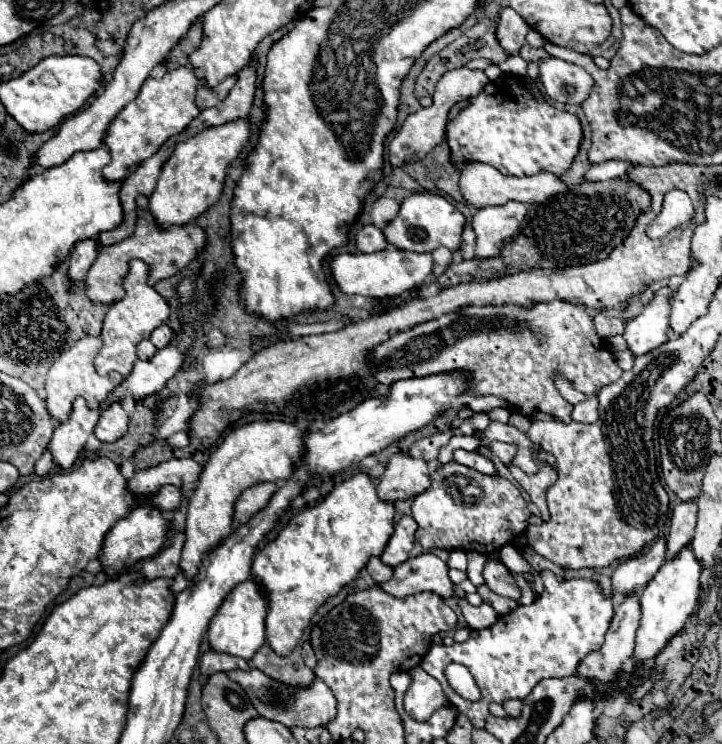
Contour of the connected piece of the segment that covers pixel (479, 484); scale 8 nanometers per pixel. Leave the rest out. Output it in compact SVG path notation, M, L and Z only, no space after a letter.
M449 462L439 466L431 474L431 486L415 496L411 516L419 524L415 540L425 550L471 550L470 542L487 542L487 554L493 554L509 544L511 536L515 542L527 530L531 512L517 486L503 476L487 476L457 462Z

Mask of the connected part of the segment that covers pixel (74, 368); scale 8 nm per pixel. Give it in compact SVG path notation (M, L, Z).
M87 336L87 338L77 340L69 350L65 350L53 362L53 366L49 368L49 374L47 374L47 384L45 384L45 392L47 392L45 402L47 402L47 412L51 414L51 418L65 422L69 418L73 400L79 396L83 396L87 400L87 408L91 408L91 410L99 408L99 404L123 382L123 376L117 372L112 372L107 376L99 376L95 372L93 360L95 360L99 348L101 348L101 340Z

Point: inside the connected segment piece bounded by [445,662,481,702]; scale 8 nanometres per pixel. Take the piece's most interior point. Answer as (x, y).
(458, 676)

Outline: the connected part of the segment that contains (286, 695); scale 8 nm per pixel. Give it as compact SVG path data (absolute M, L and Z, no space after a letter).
M251 668L247 672L245 670L231 670L229 678L239 682L245 688L245 692L247 692L251 704L255 706L255 710L259 712L259 716L263 716L267 720L281 722L287 728L327 726L335 718L335 714L337 714L337 700L333 696L331 688L317 676L315 676L315 680L309 686L289 686L289 684L283 684L279 680L269 678L267 674L263 674L257 668Z

